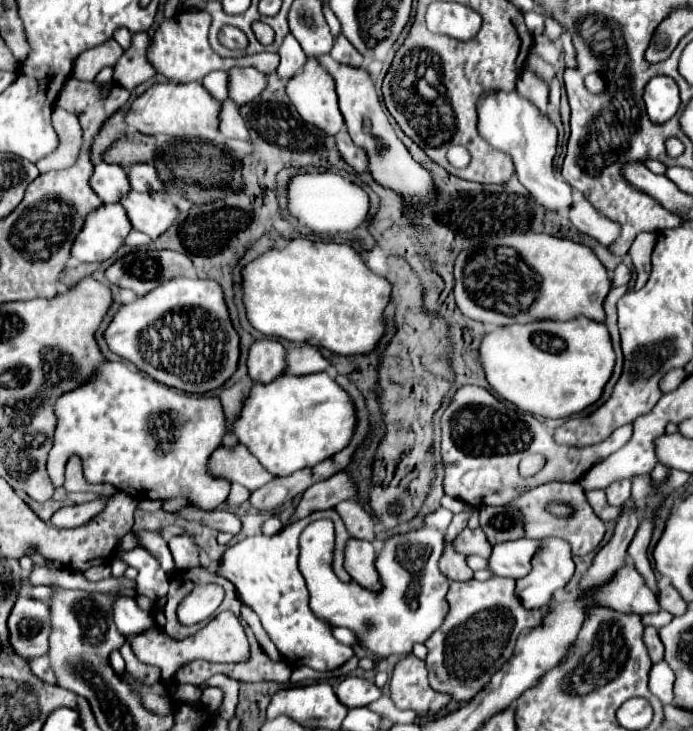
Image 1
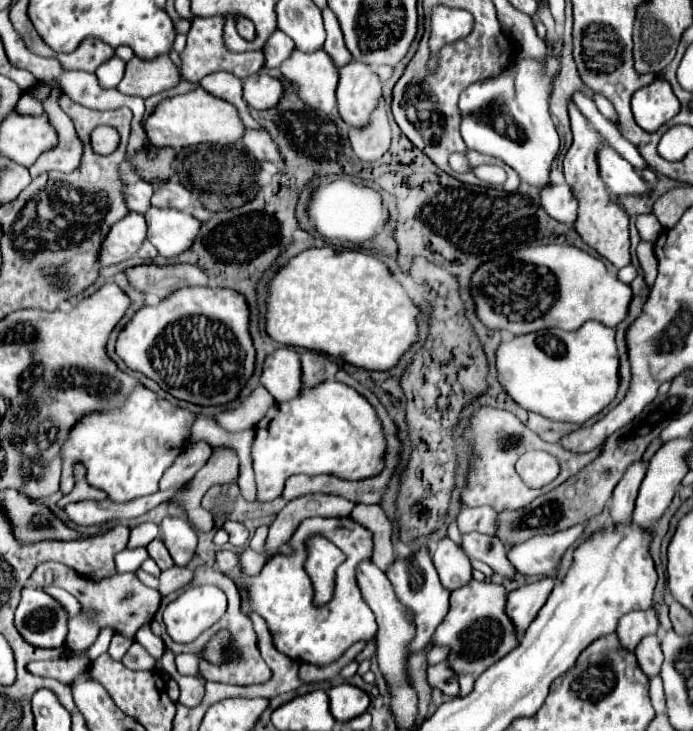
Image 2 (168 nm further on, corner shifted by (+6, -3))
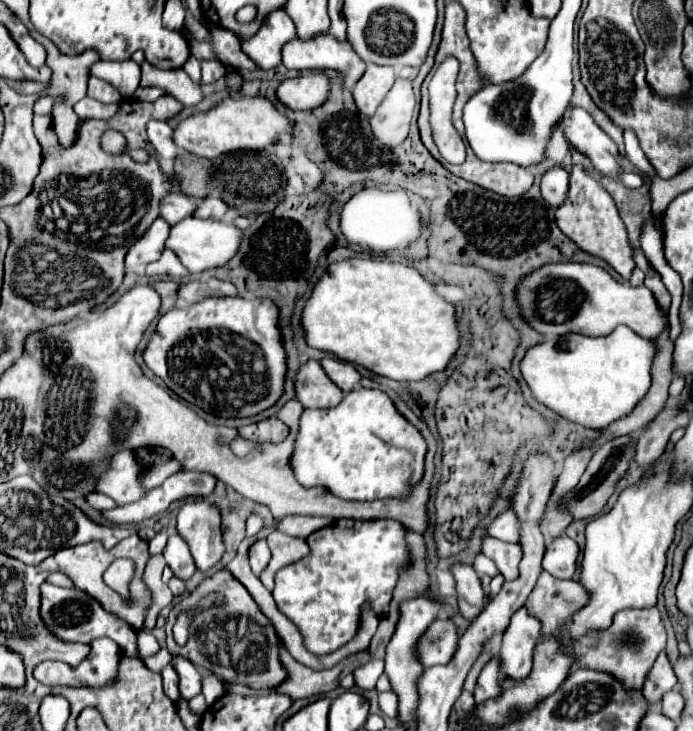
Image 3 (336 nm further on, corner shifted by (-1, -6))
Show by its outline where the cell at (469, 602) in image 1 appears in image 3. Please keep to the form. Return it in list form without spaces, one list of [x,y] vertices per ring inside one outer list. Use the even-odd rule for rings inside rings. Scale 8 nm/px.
[[[493,658],[481,672],[479,680],[477,680],[477,688],[475,688],[475,702],[483,704],[491,698],[501,696],[501,684],[499,684],[499,676],[501,676],[501,668],[499,668],[499,660]]]

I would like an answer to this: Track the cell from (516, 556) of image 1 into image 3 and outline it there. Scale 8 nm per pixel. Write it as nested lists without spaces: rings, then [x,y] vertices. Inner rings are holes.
[[[569,536],[553,538],[547,544],[543,570],[549,570],[557,578],[571,580],[577,568],[577,556],[579,556],[579,546],[575,540],[571,540]]]

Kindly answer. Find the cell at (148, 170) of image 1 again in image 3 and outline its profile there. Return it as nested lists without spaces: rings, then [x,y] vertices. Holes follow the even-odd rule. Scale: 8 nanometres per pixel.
[[[205,198],[205,200],[199,200],[201,206],[197,208],[197,218],[211,218],[211,220],[223,220],[225,212],[229,210],[229,206],[221,200],[221,198]]]

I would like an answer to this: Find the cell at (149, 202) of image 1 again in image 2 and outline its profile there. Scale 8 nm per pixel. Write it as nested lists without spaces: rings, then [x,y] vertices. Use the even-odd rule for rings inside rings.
[[[150,207],[146,211],[144,219],[146,219],[146,227],[148,227],[148,231],[146,231],[148,241],[164,257],[174,257],[174,255],[182,253],[186,247],[190,247],[190,243],[194,241],[194,235],[198,235],[198,231],[200,231],[200,221],[194,219],[190,213],[180,211],[180,209],[158,209],[158,207]]]

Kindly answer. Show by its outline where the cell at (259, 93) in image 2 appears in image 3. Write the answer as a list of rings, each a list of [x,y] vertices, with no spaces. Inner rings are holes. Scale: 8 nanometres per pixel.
[[[323,72],[297,76],[281,82],[277,88],[277,96],[291,110],[311,110],[327,102],[331,90],[331,78]]]

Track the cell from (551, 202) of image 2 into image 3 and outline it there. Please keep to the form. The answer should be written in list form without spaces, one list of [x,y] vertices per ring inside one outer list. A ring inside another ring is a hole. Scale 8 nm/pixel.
[[[549,168],[541,178],[541,194],[553,206],[561,206],[565,202],[569,190],[569,172],[563,168]]]

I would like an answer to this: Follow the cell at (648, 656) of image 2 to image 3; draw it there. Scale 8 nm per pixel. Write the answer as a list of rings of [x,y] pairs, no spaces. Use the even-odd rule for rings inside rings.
[[[663,652],[657,658],[653,670],[649,672],[649,678],[643,686],[643,698],[649,702],[649,706],[657,706],[661,702],[663,694],[673,690],[675,684],[677,684],[677,676],[673,672],[673,666],[671,666],[667,654]]]

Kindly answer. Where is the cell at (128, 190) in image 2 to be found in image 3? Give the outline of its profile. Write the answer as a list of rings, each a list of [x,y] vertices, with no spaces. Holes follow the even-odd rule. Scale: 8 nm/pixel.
[[[169,194],[161,200],[161,216],[171,224],[179,224],[181,220],[193,216],[197,210],[197,200],[185,194]]]

